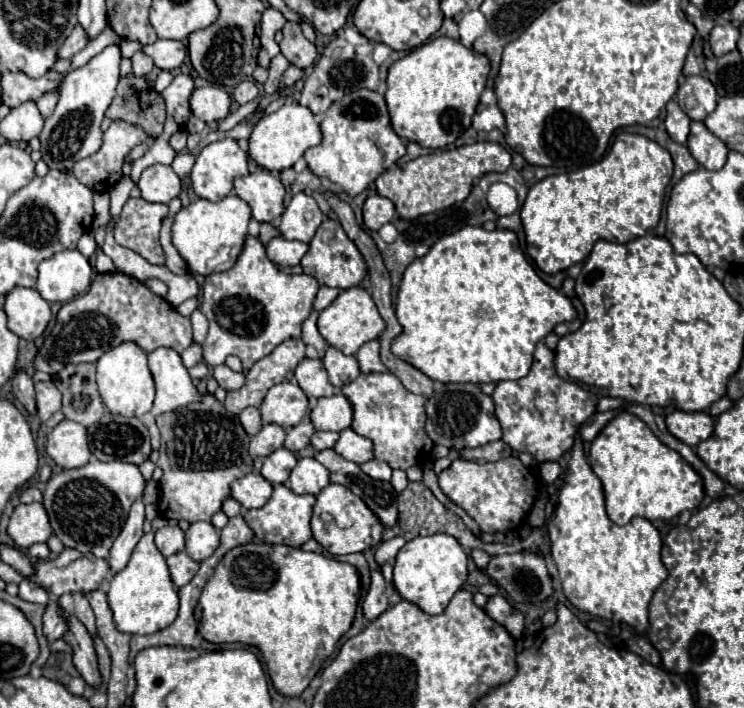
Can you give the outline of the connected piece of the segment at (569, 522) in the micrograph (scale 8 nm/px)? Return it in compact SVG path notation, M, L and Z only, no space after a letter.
M576 432L574 444L572 460L560 486L560 502L548 524L552 558L564 594L578 610L598 619L619 620L646 634L648 602L668 576L660 560L662 538L646 518L632 518L626 526L612 524L606 514L602 484L584 458L580 432Z

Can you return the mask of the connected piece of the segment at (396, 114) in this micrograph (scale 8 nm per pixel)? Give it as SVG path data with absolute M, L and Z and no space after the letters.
M438 36L396 60L388 70L388 90L384 94L396 134L426 148L444 148L470 128L470 120L490 74L488 58L484 56L484 76L476 68L480 62L476 58L480 56L462 46L462 42Z

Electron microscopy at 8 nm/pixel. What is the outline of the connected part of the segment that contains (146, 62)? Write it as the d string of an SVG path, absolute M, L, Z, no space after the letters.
M140 50L140 52L136 52L136 54L132 56L132 72L134 72L136 76L148 74L152 68L154 68L154 60L152 60L144 50Z

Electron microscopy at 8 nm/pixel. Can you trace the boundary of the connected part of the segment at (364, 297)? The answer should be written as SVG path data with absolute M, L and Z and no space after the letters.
M354 286L354 288L342 290L338 298L326 310L320 312L318 330L330 346L340 348L340 352L350 356L350 354L356 354L360 346L364 346L370 340L376 340L384 332L384 320L380 318L372 296L364 288Z

